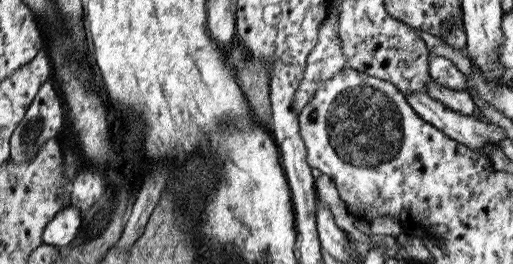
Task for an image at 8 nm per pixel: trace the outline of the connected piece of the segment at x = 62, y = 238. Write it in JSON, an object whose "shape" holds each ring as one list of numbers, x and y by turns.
{"shape":[[64,207,54,215,54,219,44,227,44,245,70,245,80,233,80,225,84,219,84,211,78,207]]}

